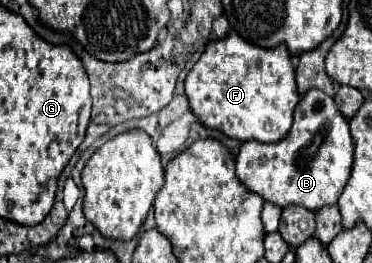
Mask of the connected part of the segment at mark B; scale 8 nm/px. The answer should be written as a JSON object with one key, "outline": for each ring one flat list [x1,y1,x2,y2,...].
{"outline":[[309,90,309,94,301,96,295,108,295,122,283,140,267,146,261,146,261,142,241,144,237,154,237,178,249,192,259,194,263,200,275,206,283,208,289,204,299,204,309,210,319,210,321,206,337,204,341,190,349,180,351,162,353,162,353,144,347,120,341,116,331,96,327,96,321,90]]}

